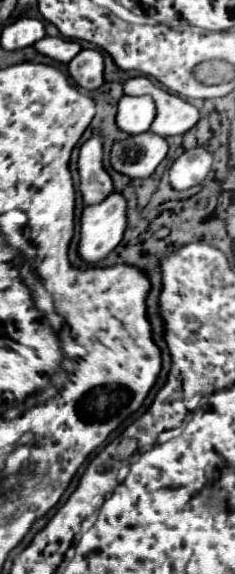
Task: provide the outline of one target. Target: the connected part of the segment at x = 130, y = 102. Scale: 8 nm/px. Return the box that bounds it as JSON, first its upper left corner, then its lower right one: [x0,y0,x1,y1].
[116,96,156,134]

